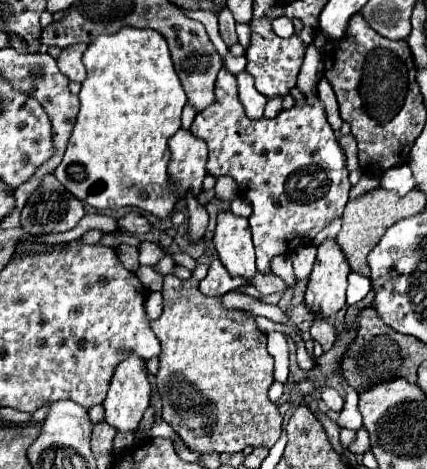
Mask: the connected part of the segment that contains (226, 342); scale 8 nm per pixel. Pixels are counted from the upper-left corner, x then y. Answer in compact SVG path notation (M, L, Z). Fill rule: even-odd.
M198 264L188 281L182 281L174 275L164 277L164 311L156 321L150 323L162 345L160 369L156 375L158 389L152 392L150 398L155 418L162 417L182 437L182 441L198 453L238 453L248 445L264 445L270 449L280 437L282 415L278 405L268 399L268 389L274 383L274 359L266 349L266 333L258 329L256 317L252 313L226 309L220 297L206 297L200 293L198 285L207 275L208 269L206 264Z

